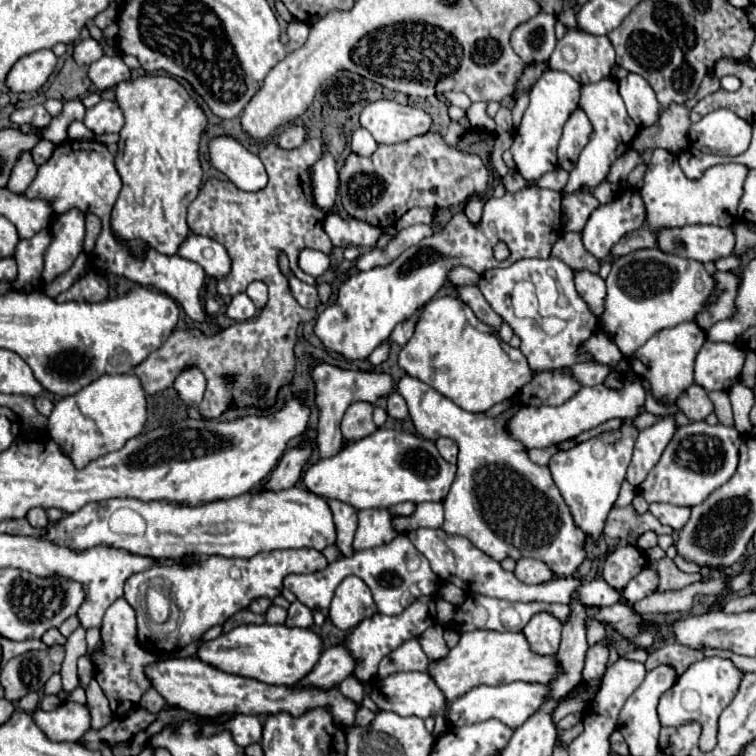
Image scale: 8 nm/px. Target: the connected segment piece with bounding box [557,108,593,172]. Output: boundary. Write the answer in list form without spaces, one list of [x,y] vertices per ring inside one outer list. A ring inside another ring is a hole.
[[[577,108],[567,120],[559,148],[557,148],[559,166],[565,172],[571,172],[575,168],[581,150],[587,146],[587,142],[591,138],[591,132],[593,132],[593,126],[591,126],[587,114],[581,108]]]

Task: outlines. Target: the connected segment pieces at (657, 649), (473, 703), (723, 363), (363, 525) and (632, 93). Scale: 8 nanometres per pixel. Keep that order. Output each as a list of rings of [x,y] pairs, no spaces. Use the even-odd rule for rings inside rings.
[[[663,625],[661,628],[662,637],[665,642],[660,642],[649,651],[649,658],[645,660],[645,668],[647,672],[651,672],[653,668],[667,664],[671,668],[675,668],[677,676],[681,676],[693,662],[700,661],[704,658],[704,654],[700,650],[693,650],[675,642],[671,628],[668,625]],[[683,654],[686,656],[680,656]]]
[[[511,682],[511,684],[499,684],[499,686],[475,686],[467,694],[459,696],[455,702],[447,708],[447,720],[451,726],[467,726],[477,724],[489,718],[497,718],[509,728],[519,728],[547,698],[549,688],[545,684],[523,684],[523,682]]]
[[[705,342],[695,360],[695,384],[711,390],[727,390],[741,374],[745,350],[733,344]]]
[[[401,502],[389,508],[375,508],[375,510],[359,510],[359,528],[355,534],[353,548],[373,548],[379,544],[391,542],[399,532],[393,526],[393,520],[397,516],[413,516],[415,504],[413,502]]]
[[[629,74],[627,78],[619,80],[619,94],[625,100],[629,116],[639,124],[639,128],[653,126],[659,118],[659,102],[645,78],[639,74]]]

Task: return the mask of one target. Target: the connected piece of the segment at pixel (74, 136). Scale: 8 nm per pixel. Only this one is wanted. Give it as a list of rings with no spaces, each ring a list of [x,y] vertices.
[[[75,122],[69,126],[69,138],[71,140],[93,140],[95,134],[91,130],[87,130],[87,126],[83,122]]]

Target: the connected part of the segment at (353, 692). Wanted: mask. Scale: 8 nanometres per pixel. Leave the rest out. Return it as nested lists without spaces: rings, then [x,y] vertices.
[[[349,676],[349,678],[345,678],[345,680],[339,684],[339,692],[341,692],[345,698],[353,700],[357,706],[361,706],[361,702],[363,702],[363,698],[365,698],[365,684],[363,684],[361,680],[357,680],[355,676]]]

